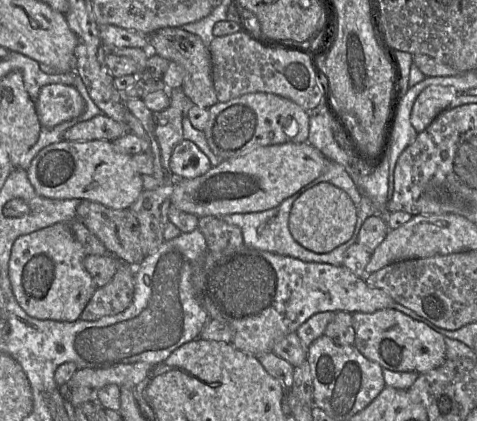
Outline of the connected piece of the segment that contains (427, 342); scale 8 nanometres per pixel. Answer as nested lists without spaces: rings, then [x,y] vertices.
[[[386,308],[373,313],[357,312],[352,314],[352,320],[355,347],[382,368],[394,372],[421,374],[441,366],[446,361],[445,336],[399,310]]]

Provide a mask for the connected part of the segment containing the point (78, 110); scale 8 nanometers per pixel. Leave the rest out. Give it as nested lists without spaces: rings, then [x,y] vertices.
[[[47,84],[39,92],[35,108],[41,125],[51,129],[83,114],[85,101],[73,86]]]

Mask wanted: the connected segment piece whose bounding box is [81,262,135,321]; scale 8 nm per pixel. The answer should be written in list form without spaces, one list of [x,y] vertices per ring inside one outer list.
[[[122,262],[111,281],[95,290],[81,314],[81,319],[96,321],[125,311],[133,301],[134,275],[133,266]]]

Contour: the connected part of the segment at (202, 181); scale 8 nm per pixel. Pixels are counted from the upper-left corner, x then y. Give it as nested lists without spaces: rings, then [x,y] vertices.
[[[307,141],[261,146],[245,155],[223,160],[199,177],[176,180],[170,197],[171,205],[199,218],[222,218],[235,213],[268,210],[319,177],[327,167],[327,160]]]

